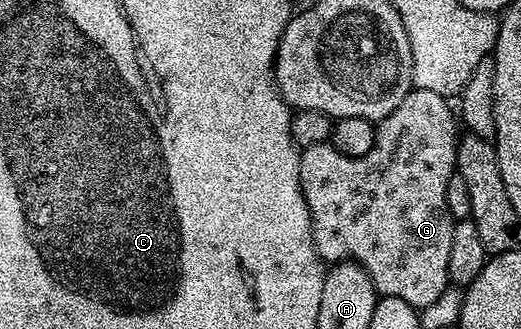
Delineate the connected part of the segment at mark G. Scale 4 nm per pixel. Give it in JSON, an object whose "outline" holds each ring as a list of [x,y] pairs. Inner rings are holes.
{"outline":[[[412,88],[405,96],[405,100],[401,100],[399,107],[388,118],[382,119],[381,144],[376,144],[365,156],[350,158],[341,152],[337,152],[335,147],[327,142],[304,146],[299,155],[299,187],[303,190],[303,198],[307,201],[307,207],[311,213],[311,231],[315,237],[315,251],[319,253],[320,259],[327,264],[347,259],[356,260],[366,270],[367,275],[371,278],[371,283],[382,297],[397,296],[397,300],[405,300],[405,304],[416,308],[433,304],[433,300],[437,300],[449,289],[449,279],[447,277],[449,272],[449,248],[453,244],[455,222],[445,204],[445,184],[449,184],[451,175],[456,173],[457,170],[455,164],[455,147],[457,145],[455,120],[457,124],[457,118],[453,110],[453,115],[451,115],[447,102],[448,99],[437,92]]]}

